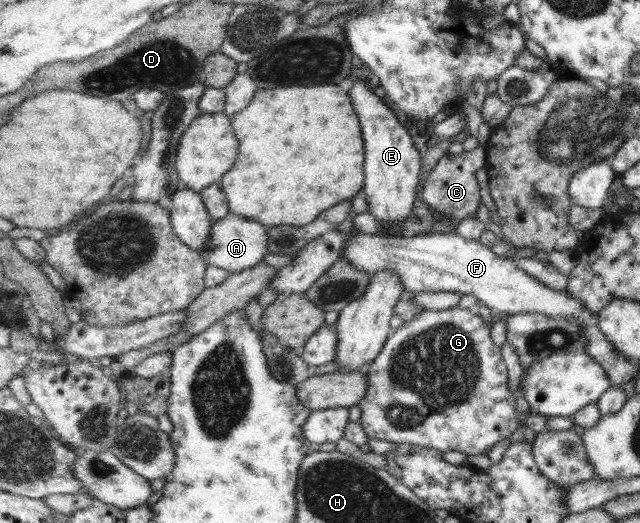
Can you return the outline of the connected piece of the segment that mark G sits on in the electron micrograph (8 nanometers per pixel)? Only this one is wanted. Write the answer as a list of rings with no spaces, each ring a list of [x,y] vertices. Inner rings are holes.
[[[449,308],[449,310],[425,310],[413,322],[401,325],[392,333],[376,360],[370,362],[365,367],[367,367],[366,375],[368,376],[369,388],[364,399],[360,400],[357,405],[362,410],[360,420],[369,438],[377,438],[389,442],[405,442],[415,446],[426,446],[427,448],[439,449],[443,453],[449,452],[449,450],[456,450],[457,452],[471,456],[483,455],[483,452],[487,448],[491,448],[497,442],[509,438],[519,428],[524,428],[530,435],[536,435],[547,430],[546,426],[549,416],[531,410],[526,414],[525,420],[521,421],[525,422],[523,424],[525,427],[518,427],[517,410],[515,410],[517,408],[517,404],[515,403],[516,392],[512,392],[509,386],[508,366],[502,354],[502,347],[497,346],[497,343],[491,338],[491,328],[487,326],[487,322],[481,316],[478,316],[475,309]]]

